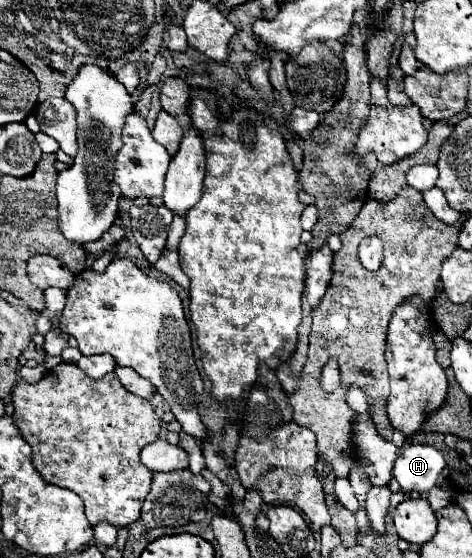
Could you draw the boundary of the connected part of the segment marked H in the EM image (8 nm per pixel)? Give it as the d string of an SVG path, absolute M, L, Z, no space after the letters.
M408 445L394 463L394 479L406 493L424 493L438 483L444 467L446 463L438 449L430 445Z

